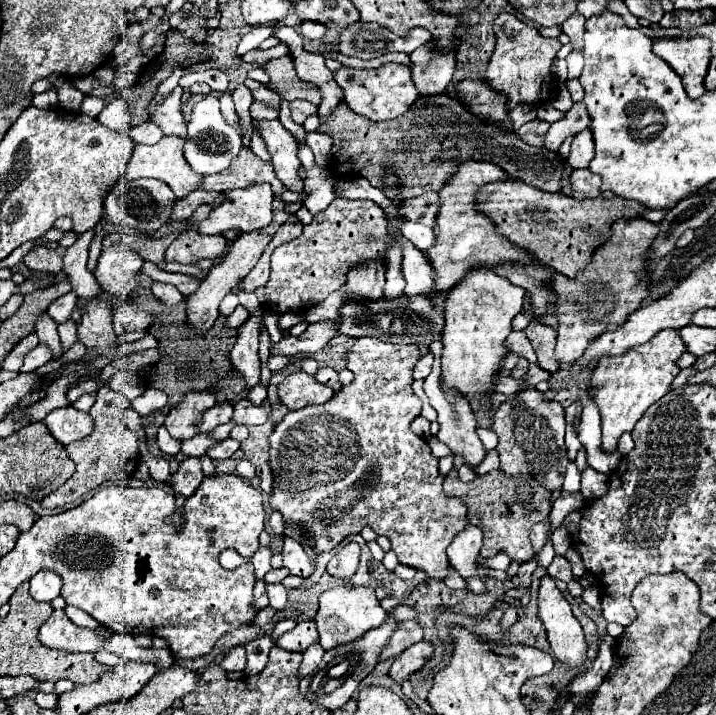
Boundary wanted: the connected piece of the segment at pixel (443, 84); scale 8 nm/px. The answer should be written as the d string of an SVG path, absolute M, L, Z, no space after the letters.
M427 42L411 54L411 76L421 96L441 94L453 78L457 50L437 52L435 42Z

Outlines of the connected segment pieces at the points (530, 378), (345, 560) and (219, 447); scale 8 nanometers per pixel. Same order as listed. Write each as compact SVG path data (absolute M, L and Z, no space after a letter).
M531 364L531 368L529 368L529 374L527 374L527 382L529 382L529 386L537 386L539 382L543 382L543 380L551 380L553 378L553 374L551 372L547 372L547 370L543 370L543 368L539 368L537 364Z
M347 542L327 564L327 572L339 580L351 580L359 566L359 544Z
M225 438L225 440L217 442L215 446L211 446L207 450L207 456L213 460L225 460L225 458L231 458L231 454L237 450L239 450L239 442L233 438Z

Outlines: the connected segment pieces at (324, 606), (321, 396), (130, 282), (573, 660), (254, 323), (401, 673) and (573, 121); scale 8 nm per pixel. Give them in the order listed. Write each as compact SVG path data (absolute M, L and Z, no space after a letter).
M335 586L327 590L319 598L319 612L315 616L315 624L319 630L319 644L323 650L331 650L341 644L349 644L359 640L365 632L377 628L387 620L387 610L381 608L375 592L371 588L353 588L353 586Z
M295 370L287 374L285 380L277 386L277 394L281 404L285 404L289 410L319 406L333 396L331 388L317 382L313 376L309 376L303 370Z
M125 244L103 248L95 270L97 284L103 292L123 300L131 296L139 286L135 274L141 270L141 264L143 260L139 260L139 252L131 252L131 248L127 248Z
M545 574L539 580L539 592L537 592L537 616L545 626L547 632L547 640L551 644L551 650L555 654L555 660L563 666L563 668L577 668L583 670L587 664L587 642L581 630L579 620L573 616L569 602L563 598L563 594L557 590L553 578L549 574Z
M251 314L249 320L239 326L237 342L229 352L229 362L239 372L245 390L251 390L261 382L261 362L257 354L257 338L259 338L259 316Z
M421 640L417 644L413 644L411 648L403 650L391 664L389 668L389 676L401 684L403 678L407 678L411 672L419 670L427 658L433 654L433 646L427 642L427 640Z
M575 102L575 104L571 106L571 110L565 114L563 120L551 124L551 128L549 128L547 136L545 136L545 148L557 152L559 146L561 146L561 142L563 142L567 136L581 132L581 130L587 128L589 124L591 124L591 116L589 116L585 104L583 104L583 102Z

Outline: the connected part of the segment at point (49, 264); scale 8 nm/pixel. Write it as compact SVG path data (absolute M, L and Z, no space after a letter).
M35 246L25 258L23 264L29 270L37 272L49 272L49 274L59 274L63 268L63 252L65 248L45 248L45 246Z

